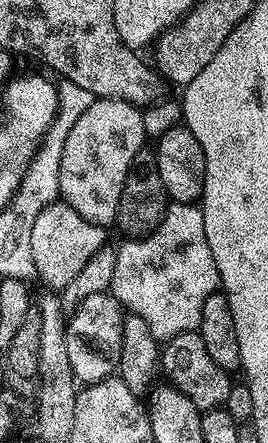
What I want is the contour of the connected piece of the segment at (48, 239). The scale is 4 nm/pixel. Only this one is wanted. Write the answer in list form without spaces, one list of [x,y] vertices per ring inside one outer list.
[[[63,201],[44,208],[30,229],[30,234],[36,275],[48,289],[63,289],[70,285],[70,281],[74,281],[76,274],[82,270],[82,265],[86,265],[86,261],[90,261],[90,257],[94,257],[94,253],[98,253],[98,249],[106,243],[105,228],[86,221],[82,213],[74,213],[74,209],[70,209],[70,205]]]

